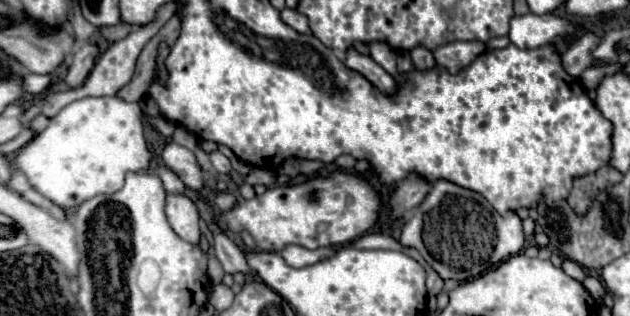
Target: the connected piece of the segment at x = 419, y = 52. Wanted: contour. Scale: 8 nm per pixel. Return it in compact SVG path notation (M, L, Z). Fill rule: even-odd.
M423 46L413 48L409 54L411 54L411 60L413 60L413 64L415 64L417 68L433 68L433 64L435 64L433 52L427 50L427 48L423 48Z

